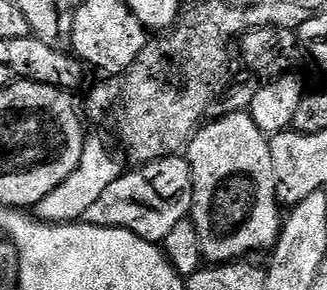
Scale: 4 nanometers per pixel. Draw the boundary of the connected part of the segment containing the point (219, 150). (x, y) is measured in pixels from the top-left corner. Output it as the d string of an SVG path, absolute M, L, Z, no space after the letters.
M233 111L231 115L220 115L203 122L185 148L184 155L194 182L192 218L196 231L200 233L203 260L217 265L245 260L253 256L250 255L253 251L269 252L278 242L284 211L278 201L276 165L272 165L270 139L258 128L256 121L252 121L250 114Z

